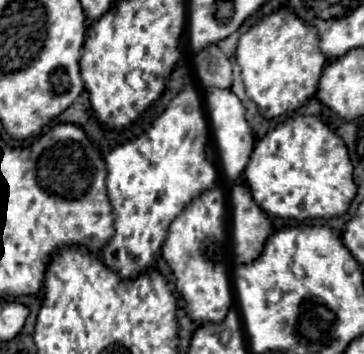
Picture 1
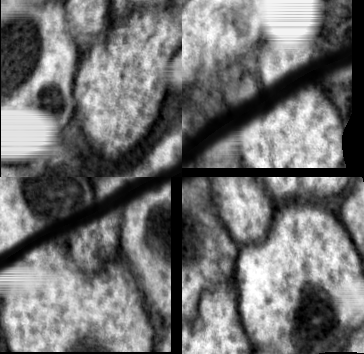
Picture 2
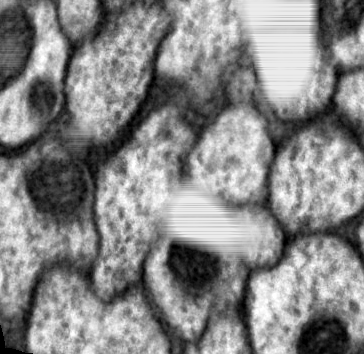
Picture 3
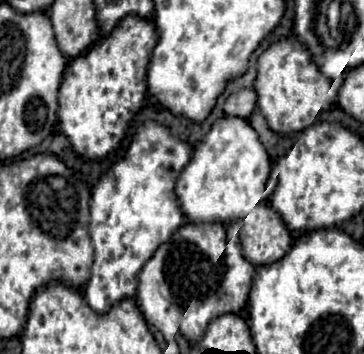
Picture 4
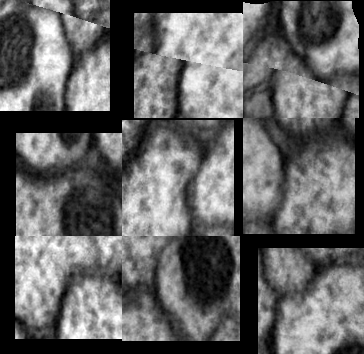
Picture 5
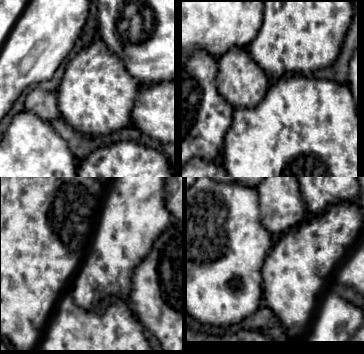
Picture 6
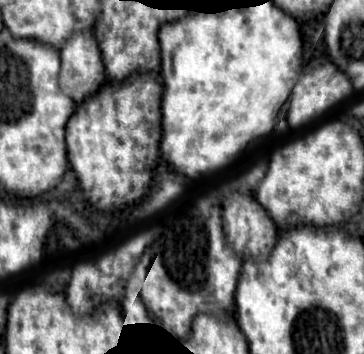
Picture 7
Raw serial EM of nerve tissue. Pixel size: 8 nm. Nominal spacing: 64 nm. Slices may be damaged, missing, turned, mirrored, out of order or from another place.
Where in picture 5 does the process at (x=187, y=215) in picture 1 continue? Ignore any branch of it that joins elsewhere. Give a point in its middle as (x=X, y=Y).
(x=205, y=275)

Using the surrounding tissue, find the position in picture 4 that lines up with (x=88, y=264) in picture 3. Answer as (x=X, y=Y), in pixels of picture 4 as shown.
(x=83, y=272)

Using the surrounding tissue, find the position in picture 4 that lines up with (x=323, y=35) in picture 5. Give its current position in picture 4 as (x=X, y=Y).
(x=339, y=45)

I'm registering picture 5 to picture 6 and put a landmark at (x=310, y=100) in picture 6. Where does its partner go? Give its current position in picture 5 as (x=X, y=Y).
(x=357, y=295)

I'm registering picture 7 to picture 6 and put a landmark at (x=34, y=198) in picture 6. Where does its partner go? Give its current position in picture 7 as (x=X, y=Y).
(x=26, y=232)

